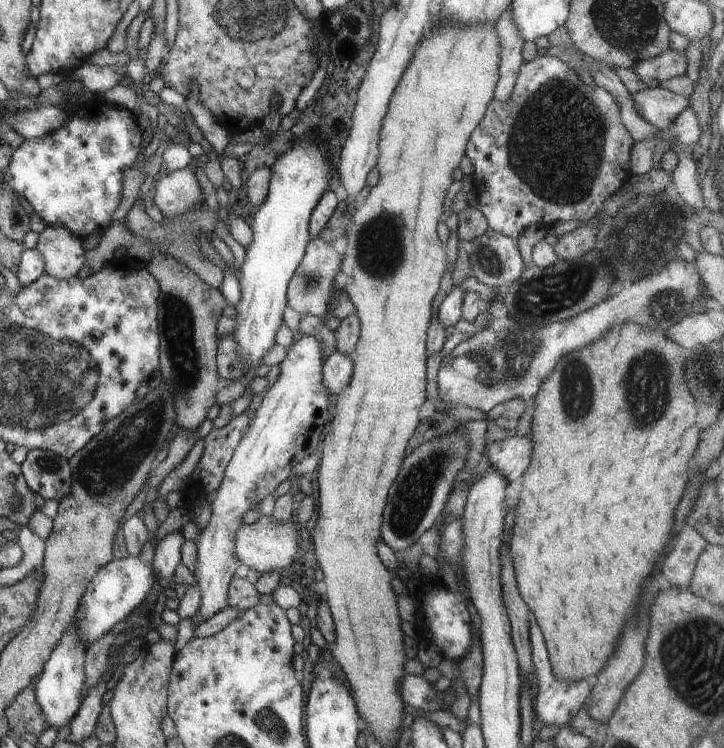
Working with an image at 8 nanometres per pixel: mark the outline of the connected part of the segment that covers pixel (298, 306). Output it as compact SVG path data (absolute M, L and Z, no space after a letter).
M313 238L307 244L302 262L294 271L287 288L287 303L293 310L302 314L322 317L329 310L329 299L334 289L334 277L341 267L341 256L334 250L332 243Z

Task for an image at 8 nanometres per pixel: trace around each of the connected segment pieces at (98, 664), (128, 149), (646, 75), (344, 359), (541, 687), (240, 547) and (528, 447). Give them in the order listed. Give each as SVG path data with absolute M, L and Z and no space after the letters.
M108 630L104 633L104 636L87 647L84 668L85 682L90 686L89 688L94 688L96 684L100 684L100 680L102 680L106 668L108 668L110 648L116 636L118 636L118 633Z
M90 101L80 105L68 105L70 113L66 124L48 132L46 136L26 138L18 146L4 174L3 182L26 198L33 210L46 225L68 228L76 237L85 240L92 234L103 234L111 225L110 221L122 196L122 180L131 169L142 147L142 130L138 128L135 114L124 106L100 104L91 109Z
M672 49L661 52L658 56L640 60L632 70L639 76L639 79L646 86L654 88L660 82L674 78L674 76L684 76L688 68L688 58L684 53L678 54Z
M334 351L325 359L322 384L331 394L340 394L350 384L353 372L353 357Z
M532 620L532 628L530 628L530 642L532 649L533 670L538 674L538 692L536 692L536 714L537 727L544 726L559 726L563 727L570 723L570 720L578 714L578 710L582 708L582 704L589 698L590 686L586 682L566 682L564 680L556 680L552 676L552 670L550 670L550 662L548 662L548 650L546 650L546 644L544 644L544 638L542 638L542 632L538 628L538 624Z
M262 515L254 524L246 524L243 522L242 526L238 528L238 532L236 532L236 538L234 538L234 556L236 556L242 564L245 564L248 568L252 568L252 570L258 570L262 575L265 572L285 570L293 563L298 555L298 548L301 546L300 529L305 528L302 525L302 528L297 529L297 525L292 519L284 522L284 524L280 524L280 522L272 520L272 516L267 515Z
M532 432L526 436L511 436L505 439L494 441L485 446L486 456L490 460L491 468L496 468L502 472L502 476L509 483L514 482L526 472L532 460L534 452L534 442L532 442Z

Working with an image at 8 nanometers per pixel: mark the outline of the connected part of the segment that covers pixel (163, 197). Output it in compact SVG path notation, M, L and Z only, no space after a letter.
M184 167L174 170L158 180L153 201L166 218L186 216L186 212L190 212L190 210L205 207L201 188L194 172L190 168Z

